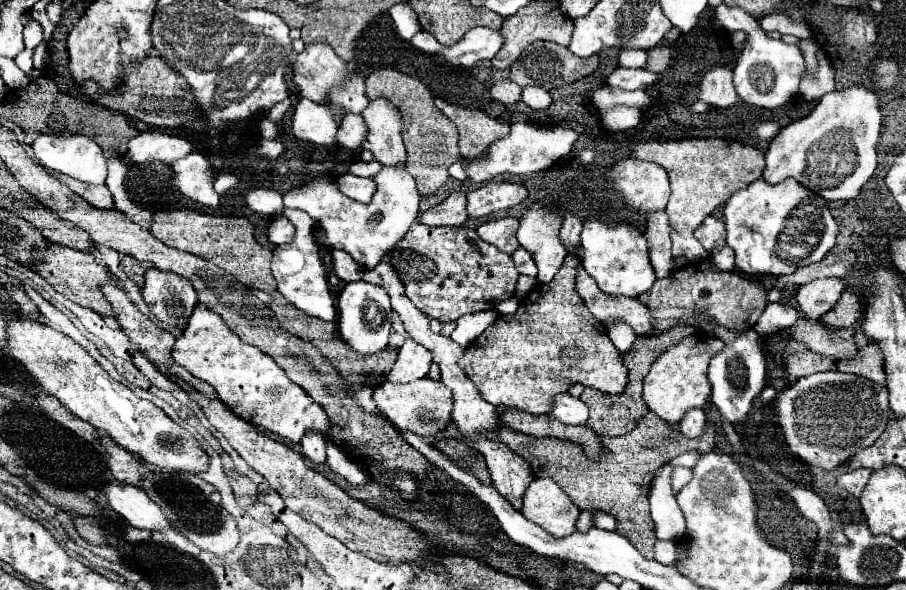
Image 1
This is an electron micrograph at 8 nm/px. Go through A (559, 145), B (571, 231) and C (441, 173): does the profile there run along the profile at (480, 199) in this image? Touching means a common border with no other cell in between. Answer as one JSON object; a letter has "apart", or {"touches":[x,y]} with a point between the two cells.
{"A":{"touches":[483,183]},"B":"apart","C":"apart"}

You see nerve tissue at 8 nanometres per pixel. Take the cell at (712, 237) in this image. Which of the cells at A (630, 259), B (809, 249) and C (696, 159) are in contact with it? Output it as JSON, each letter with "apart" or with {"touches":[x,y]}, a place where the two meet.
{"A":"apart","B":{"touches":[725,230]},"C":{"touches":[697,238]}}

